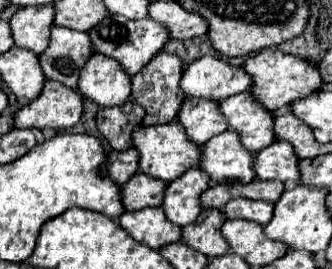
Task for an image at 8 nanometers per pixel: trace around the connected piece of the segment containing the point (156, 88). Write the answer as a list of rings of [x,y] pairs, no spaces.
[[[161,52],[137,76],[133,76],[133,98],[137,104],[141,104],[145,108],[145,112],[147,112],[145,118],[153,118],[153,120],[143,118],[143,126],[165,124],[165,122],[173,122],[177,118],[177,112],[185,100],[185,94],[181,92],[181,86],[179,86],[181,70],[183,70],[183,64],[177,54]]]

